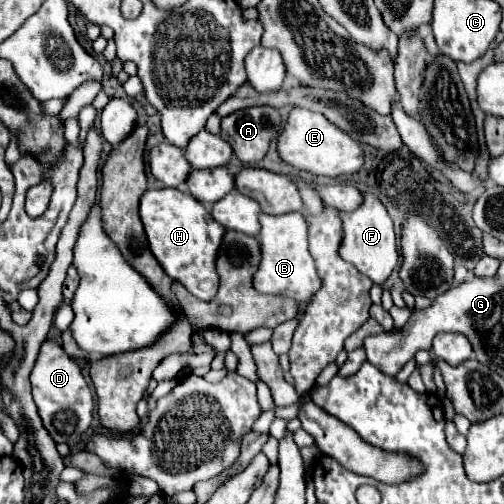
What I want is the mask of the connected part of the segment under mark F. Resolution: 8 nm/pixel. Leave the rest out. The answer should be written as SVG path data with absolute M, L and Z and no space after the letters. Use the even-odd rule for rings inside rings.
M364 193L364 201L354 211L338 211L342 221L342 243L340 243L340 257L352 263L360 273L370 277L376 285L382 285L388 275L394 271L398 263L398 249L396 249L396 233L392 219L378 197L372 193Z

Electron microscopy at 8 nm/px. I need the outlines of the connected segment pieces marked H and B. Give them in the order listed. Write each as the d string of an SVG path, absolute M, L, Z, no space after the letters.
M148 189L140 199L140 219L148 235L150 251L160 261L162 269L198 299L214 299L220 283L216 257L226 229L210 215L210 211L182 189Z
M302 213L286 215L260 215L260 245L262 245L262 263L254 275L254 287L262 293L292 297L300 303L308 303L312 295L322 287L314 259L308 251L308 221Z

